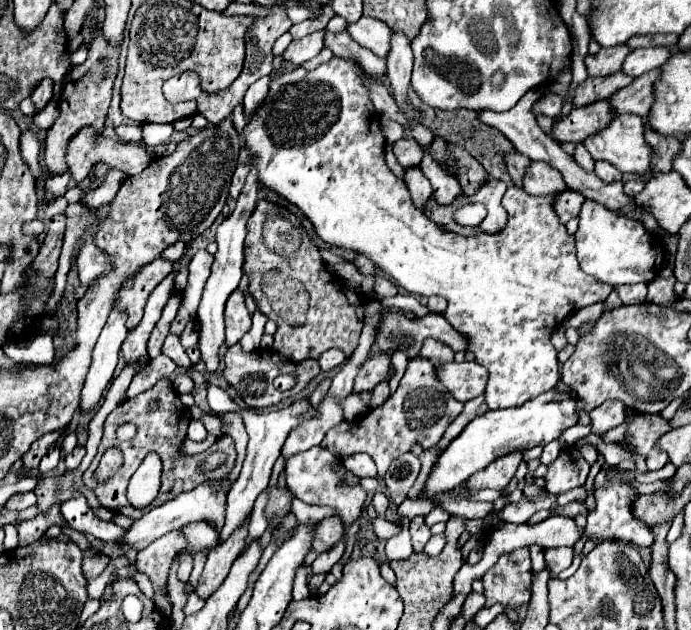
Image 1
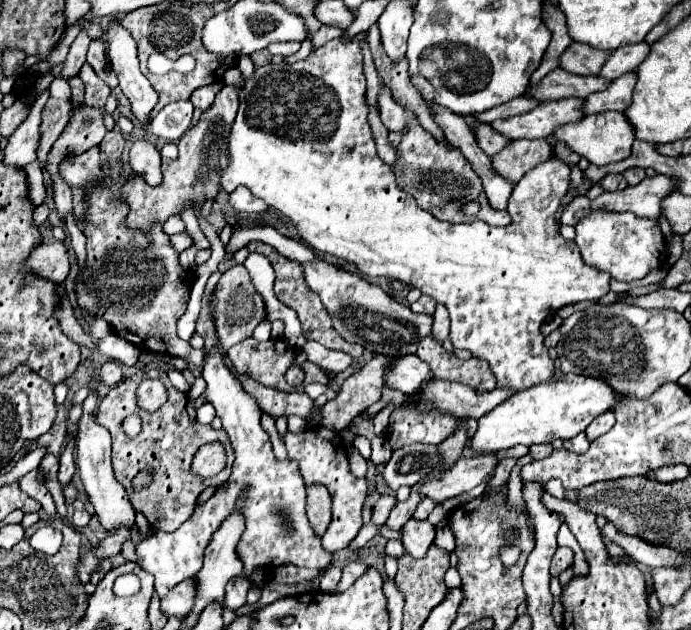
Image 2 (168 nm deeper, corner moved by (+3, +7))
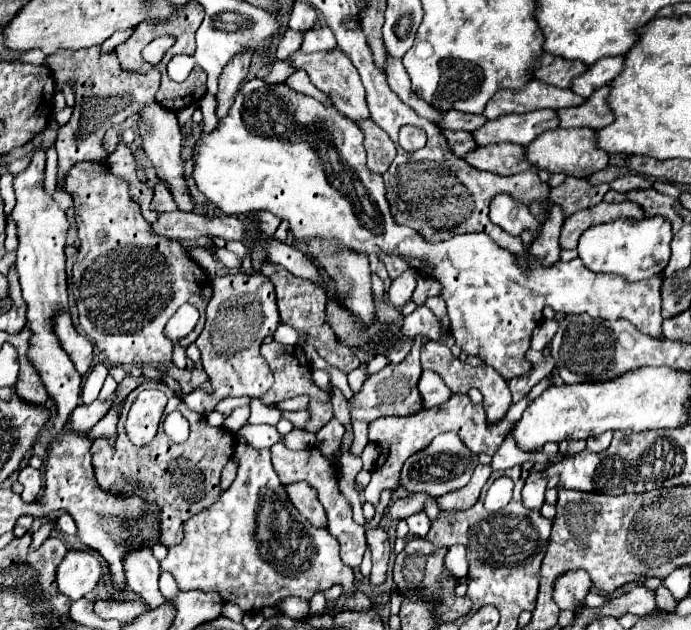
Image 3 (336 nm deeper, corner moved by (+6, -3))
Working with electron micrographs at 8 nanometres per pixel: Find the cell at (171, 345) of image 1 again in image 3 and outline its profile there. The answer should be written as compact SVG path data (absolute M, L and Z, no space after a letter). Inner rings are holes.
M236 436L232 458L240 462L232 486L214 506L186 522L184 540L168 548L168 556L162 560L162 570L174 576L178 588L216 590L224 602L240 606L242 612L258 612L288 596L310 600L318 590L340 584L346 594L342 610L370 610L370 598L358 592L354 570L342 562L336 538L326 528L312 526L288 500L284 484L272 468L270 450L254 450Z

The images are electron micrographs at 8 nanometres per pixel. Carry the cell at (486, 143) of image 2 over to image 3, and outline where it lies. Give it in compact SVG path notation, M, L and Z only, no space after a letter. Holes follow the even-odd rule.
M442 130L442 134L444 134L444 138L446 138L450 150L452 150L456 156L460 156L460 158L462 158L466 152L470 152L470 150L476 148L476 142L474 142L474 138L472 138L470 132Z

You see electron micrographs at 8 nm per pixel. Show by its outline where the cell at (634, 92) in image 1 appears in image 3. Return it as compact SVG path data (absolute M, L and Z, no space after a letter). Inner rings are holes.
M602 86L584 104L574 106L574 108L556 110L556 116L560 118L560 128L598 130L602 126L608 126L614 120L614 114L606 104L606 96L608 96L608 86Z

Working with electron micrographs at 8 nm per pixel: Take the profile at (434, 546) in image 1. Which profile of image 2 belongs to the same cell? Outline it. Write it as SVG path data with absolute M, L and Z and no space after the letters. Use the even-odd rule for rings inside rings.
M443 518L437 524L437 534L435 534L435 544L445 550L455 550L455 536L451 536L451 528L447 528L447 518Z

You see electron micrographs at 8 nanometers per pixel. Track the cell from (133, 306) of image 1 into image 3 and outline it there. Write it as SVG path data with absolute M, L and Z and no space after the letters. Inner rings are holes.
M80 162L64 176L64 190L74 198L74 218L78 226L80 252L74 264L74 298L78 308L78 320L82 332L108 356L114 364L168 364L172 360L172 342L164 336L164 326L170 316L182 306L192 304L200 310L200 322L190 336L180 340L182 348L196 342L204 328L206 306L212 298L212 286L208 274L184 254L184 248L176 240L166 240L150 232L150 224L142 218L138 202L130 198L128 184L114 176L104 162Z

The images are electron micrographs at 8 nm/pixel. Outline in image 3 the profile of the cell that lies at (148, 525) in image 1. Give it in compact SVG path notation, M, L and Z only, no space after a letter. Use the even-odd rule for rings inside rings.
M70 550L56 568L58 590L70 600L84 598L94 590L102 574L102 566L94 554Z

